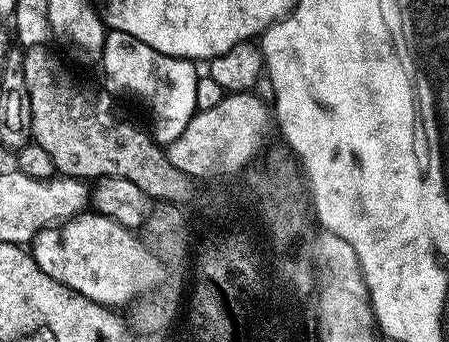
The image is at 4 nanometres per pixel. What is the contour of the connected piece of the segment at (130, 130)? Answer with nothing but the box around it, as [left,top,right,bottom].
[22,45,175,203]

